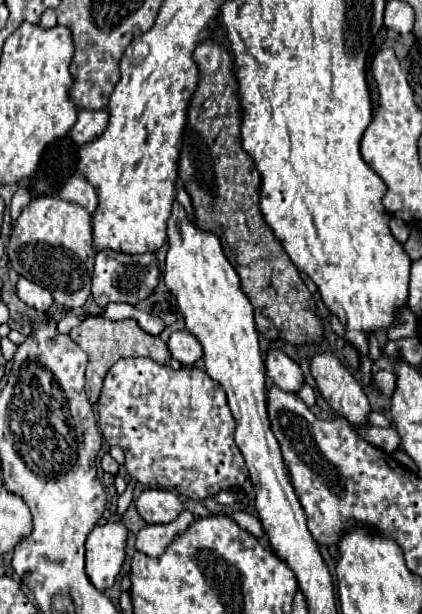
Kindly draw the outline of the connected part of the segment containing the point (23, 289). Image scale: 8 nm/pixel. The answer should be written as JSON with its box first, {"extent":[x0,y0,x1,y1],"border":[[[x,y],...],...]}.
{"extent":[16,276,54,314],"border":[[[24,276],[18,278],[16,294],[18,294],[18,298],[20,298],[24,304],[32,306],[32,308],[38,310],[40,314],[44,314],[44,312],[52,306],[52,302],[54,302],[54,300],[52,300],[52,294],[50,294],[48,290],[44,290],[42,286],[30,282],[30,280],[24,278]]]}

